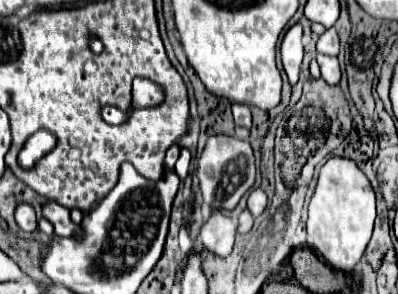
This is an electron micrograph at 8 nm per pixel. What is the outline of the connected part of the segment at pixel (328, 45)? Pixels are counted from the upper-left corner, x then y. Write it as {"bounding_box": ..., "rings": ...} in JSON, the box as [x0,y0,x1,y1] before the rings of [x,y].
{"bounding_box":[316,28,338,56],"rings":[[[328,28],[328,30],[318,38],[316,50],[318,50],[320,54],[326,54],[326,56],[338,56],[338,34],[336,34],[334,28]]]}

